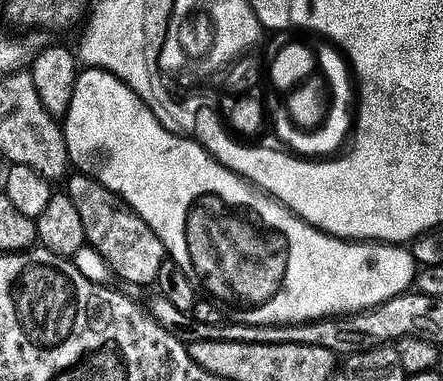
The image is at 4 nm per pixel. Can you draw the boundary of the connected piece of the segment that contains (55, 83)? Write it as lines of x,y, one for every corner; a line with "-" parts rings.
56,43
42,50
30,66
38,99
42,99
52,117
63,119
69,162
130,203
138,215
149,219
174,216
184,197
184,245
169,244
168,256
201,294
220,306
225,318
238,325
305,325
308,321
321,321
323,317
342,317
373,309
413,288
418,266
411,248
396,243
342,241
313,229
251,181
218,164
199,141
167,133
150,107
146,107
122,79
101,69
85,68
76,81
76,69
77,54

